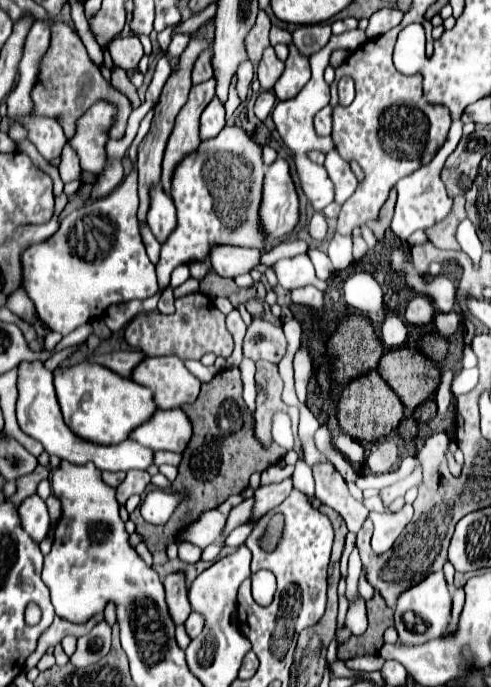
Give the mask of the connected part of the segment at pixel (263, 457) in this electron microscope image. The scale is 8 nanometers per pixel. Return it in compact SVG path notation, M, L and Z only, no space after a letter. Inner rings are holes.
M225 369L221 373L217 373L213 377L213 381L205 383L203 389L201 389L201 395L197 397L197 401L193 405L183 405L181 409L189 415L189 419L193 421L193 439L189 441L187 449L183 451L183 461L179 465L179 475L171 487L173 493L183 493L185 499L177 505L177 509L171 515L171 518L163 526L151 525L145 521L140 514L139 507L136 508L129 518L136 525L136 532L141 533L145 537L145 543L149 545L151 553L153 553L153 559L155 559L155 565L163 565L169 561L165 549L169 543L175 543L176 535L178 532L185 528L190 522L196 520L203 511L209 511L209 509L215 509L217 505L221 505L229 495L239 495L247 485L249 485L249 477L253 473L261 473L265 471L267 467L271 467L273 463L279 463L283 459L283 447L279 447L277 443L269 443L269 445L263 445L257 435L255 435L255 427L253 427L253 415L251 411L247 409L245 401L242 397L243 385L240 377L239 369ZM231 401L233 403L233 427L221 427L219 425L219 413L221 413L221 407L223 403Z

